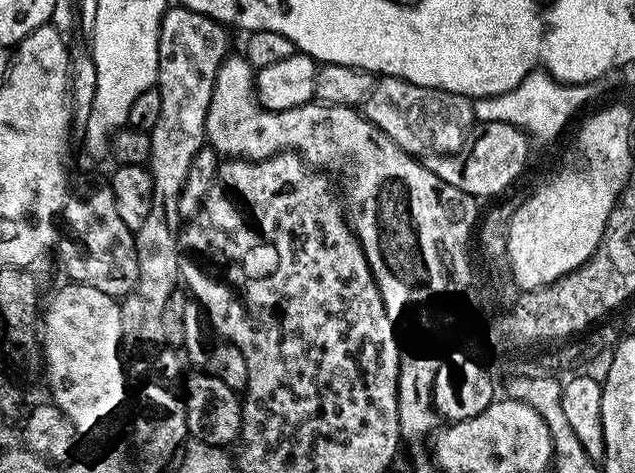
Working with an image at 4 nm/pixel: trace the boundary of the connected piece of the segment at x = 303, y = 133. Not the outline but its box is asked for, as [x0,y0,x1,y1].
[206,53,355,168]

